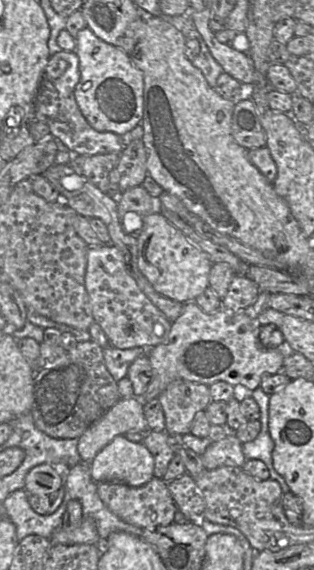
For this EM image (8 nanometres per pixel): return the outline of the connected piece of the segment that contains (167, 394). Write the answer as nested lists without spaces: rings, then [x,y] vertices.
[[[183,379],[171,382],[157,398],[165,415],[165,431],[171,437],[190,433],[196,413],[212,401],[208,385]]]

